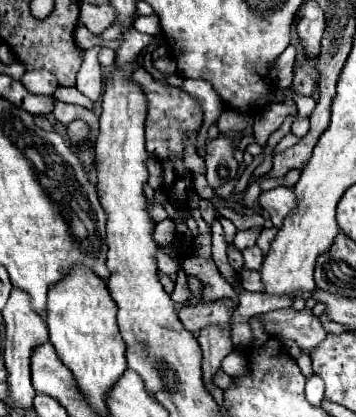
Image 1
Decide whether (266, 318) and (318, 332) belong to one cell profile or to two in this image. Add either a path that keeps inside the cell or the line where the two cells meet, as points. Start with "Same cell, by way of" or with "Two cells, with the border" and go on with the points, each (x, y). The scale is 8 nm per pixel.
Same cell, by way of (288, 329)

